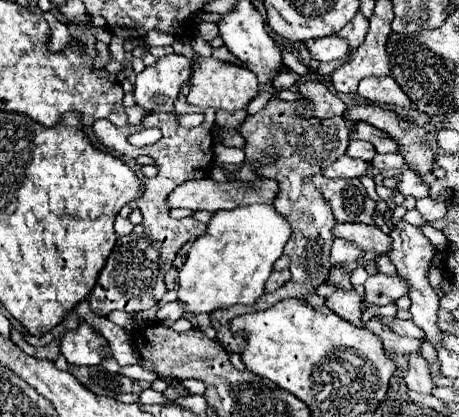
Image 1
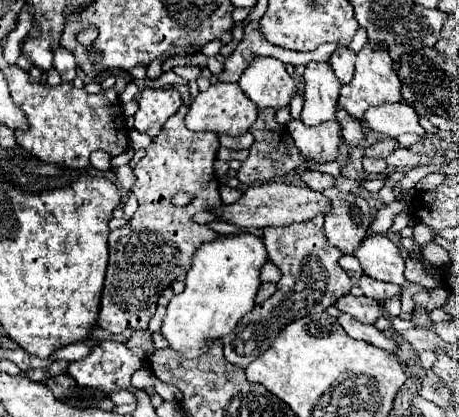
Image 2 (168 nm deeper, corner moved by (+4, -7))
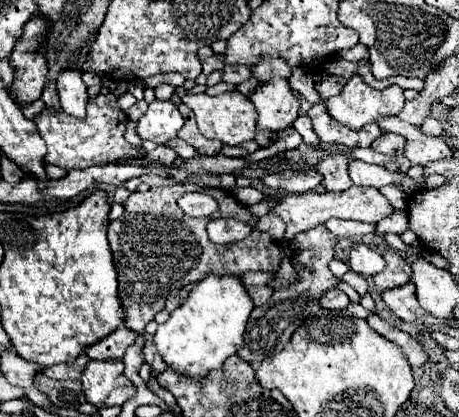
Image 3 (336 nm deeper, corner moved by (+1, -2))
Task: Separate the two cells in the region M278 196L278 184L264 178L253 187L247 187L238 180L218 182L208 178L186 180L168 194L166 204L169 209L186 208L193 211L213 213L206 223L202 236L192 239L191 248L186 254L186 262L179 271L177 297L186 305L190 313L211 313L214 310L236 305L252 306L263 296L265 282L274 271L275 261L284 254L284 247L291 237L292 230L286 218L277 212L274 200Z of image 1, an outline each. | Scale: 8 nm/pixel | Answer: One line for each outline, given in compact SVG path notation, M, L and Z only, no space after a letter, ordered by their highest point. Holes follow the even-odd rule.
M208 178L186 180L179 184L168 194L166 204L169 209L186 208L193 211L208 211L211 213L217 210L231 210L236 206L251 205L254 203L274 203L278 196L278 184L274 180L264 178L253 187L247 187L238 180L227 180L218 182Z
M254 203L236 206L231 210L217 210L206 223L204 234L192 239L186 262L179 271L180 282L176 291L178 300L186 305L190 313L211 313L236 305L252 306L263 296L265 282L274 271L275 261L284 254L284 247L291 234L289 222L277 212L274 203Z

